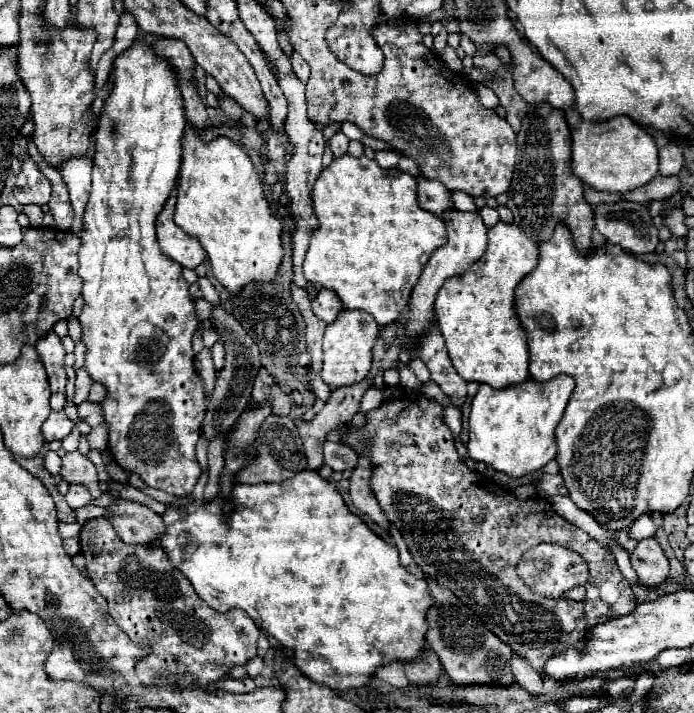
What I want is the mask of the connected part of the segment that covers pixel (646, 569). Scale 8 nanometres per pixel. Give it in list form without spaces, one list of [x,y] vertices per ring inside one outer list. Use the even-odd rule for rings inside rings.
[[[647,538],[637,544],[631,554],[631,566],[645,586],[659,586],[669,574],[669,560],[655,538]]]

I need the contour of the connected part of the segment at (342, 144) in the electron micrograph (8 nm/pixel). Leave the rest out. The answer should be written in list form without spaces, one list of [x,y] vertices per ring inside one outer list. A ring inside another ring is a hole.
[[[339,130],[339,132],[335,132],[335,136],[329,140],[329,144],[331,144],[331,150],[333,150],[333,156],[337,158],[337,156],[341,156],[341,154],[345,154],[347,152],[347,144],[349,144],[349,138]]]

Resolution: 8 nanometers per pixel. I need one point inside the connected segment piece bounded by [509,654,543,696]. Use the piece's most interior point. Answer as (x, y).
(524, 673)

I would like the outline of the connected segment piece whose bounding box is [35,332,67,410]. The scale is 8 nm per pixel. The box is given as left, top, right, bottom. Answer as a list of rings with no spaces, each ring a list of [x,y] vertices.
[[[47,332],[43,338],[37,340],[35,344],[39,358],[47,370],[49,384],[51,384],[51,408],[53,410],[63,410],[67,404],[65,398],[65,386],[67,386],[67,374],[65,374],[65,348],[61,344],[61,338],[55,332]]]

